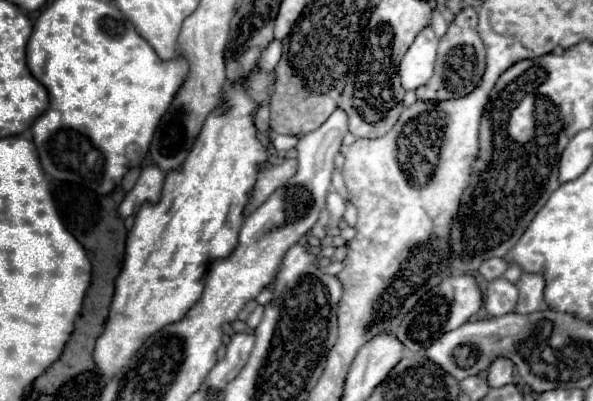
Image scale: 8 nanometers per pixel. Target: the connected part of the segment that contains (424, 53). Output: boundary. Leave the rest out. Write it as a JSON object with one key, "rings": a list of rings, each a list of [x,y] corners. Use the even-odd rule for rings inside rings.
{"rings":[[[424,28],[398,64],[398,76],[404,90],[418,90],[430,80],[436,60],[436,48],[438,38],[434,36],[432,28]]]}

